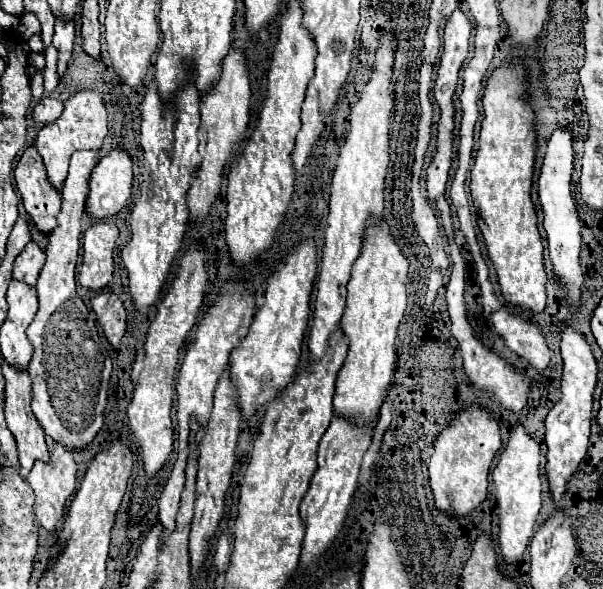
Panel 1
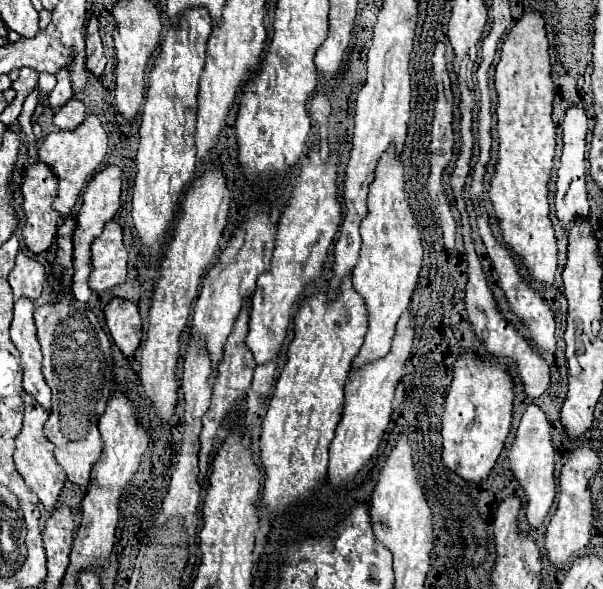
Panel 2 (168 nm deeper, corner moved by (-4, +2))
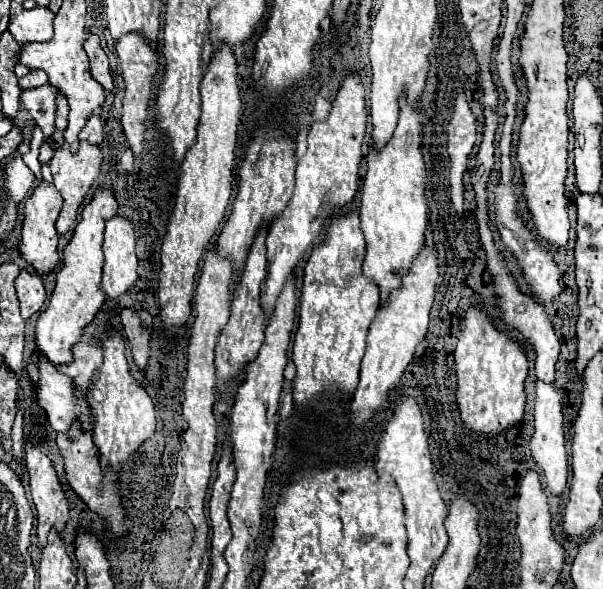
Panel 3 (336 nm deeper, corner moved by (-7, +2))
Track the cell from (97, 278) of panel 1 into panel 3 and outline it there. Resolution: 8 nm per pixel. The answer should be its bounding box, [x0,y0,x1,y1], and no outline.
[102,217,138,297]

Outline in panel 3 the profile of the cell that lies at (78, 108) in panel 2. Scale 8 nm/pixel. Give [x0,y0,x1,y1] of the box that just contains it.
[80,115,104,147]

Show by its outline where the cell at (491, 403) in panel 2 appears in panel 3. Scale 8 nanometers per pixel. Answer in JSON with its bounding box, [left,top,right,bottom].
[454,305,528,435]

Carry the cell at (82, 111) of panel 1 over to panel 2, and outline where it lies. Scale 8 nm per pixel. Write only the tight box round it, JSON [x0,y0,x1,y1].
[39,111,107,215]

